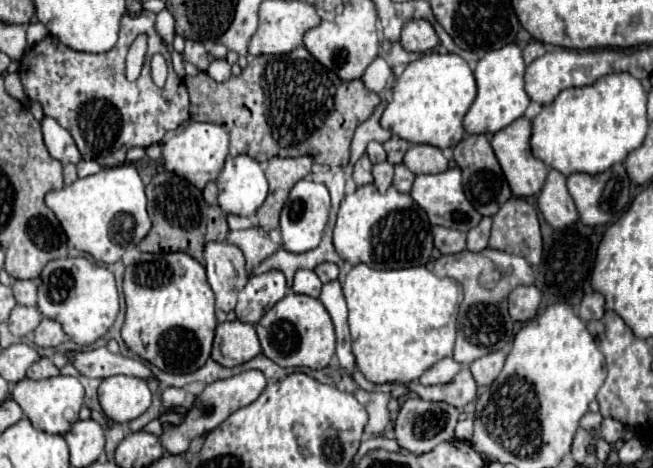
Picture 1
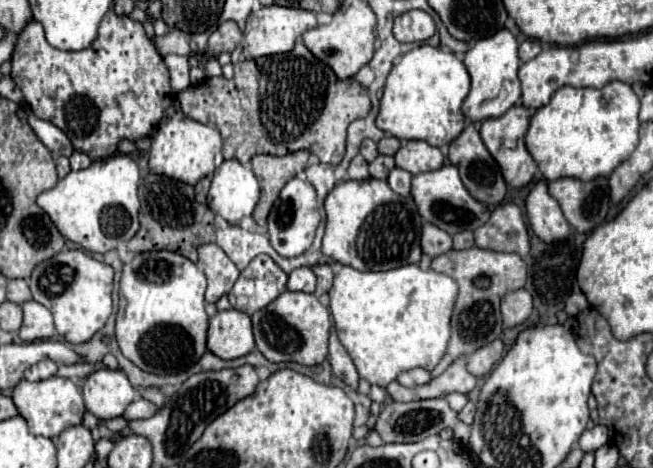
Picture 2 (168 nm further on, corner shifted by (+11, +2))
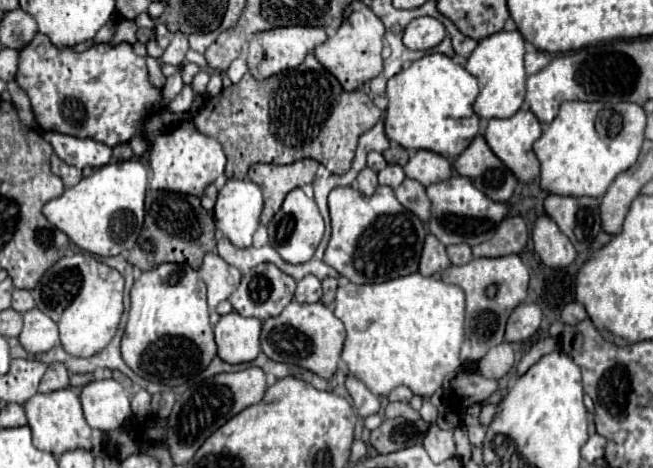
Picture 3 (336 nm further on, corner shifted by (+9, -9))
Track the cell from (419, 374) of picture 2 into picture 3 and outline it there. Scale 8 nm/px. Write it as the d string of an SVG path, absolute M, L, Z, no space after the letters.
M395 387L395 389L387 395L387 401L401 401L401 403L407 403L411 397L413 397L411 389L407 389L407 387Z

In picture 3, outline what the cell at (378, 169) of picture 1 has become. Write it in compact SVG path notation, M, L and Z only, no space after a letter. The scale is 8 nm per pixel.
M387 165L383 171L379 171L379 185L389 185L389 187L399 187L405 179L405 171L401 165Z

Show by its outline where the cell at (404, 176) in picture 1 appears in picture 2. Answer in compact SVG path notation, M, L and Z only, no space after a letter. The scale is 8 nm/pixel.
M393 168L393 172L389 174L387 182L389 182L389 186L391 186L397 194L409 196L409 190L411 190L411 172L401 170L401 168Z

